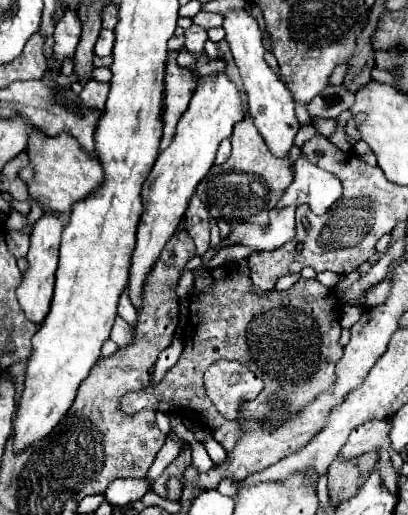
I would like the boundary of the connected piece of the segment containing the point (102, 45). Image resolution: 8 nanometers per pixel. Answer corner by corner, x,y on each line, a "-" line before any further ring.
102,30
98,36
98,42
94,46
94,54
96,56
112,56
112,46
114,46
114,32

